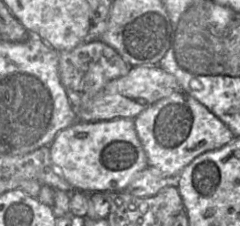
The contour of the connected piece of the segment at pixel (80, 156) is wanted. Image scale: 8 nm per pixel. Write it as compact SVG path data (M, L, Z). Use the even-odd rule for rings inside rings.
M134 119L76 121L60 131L49 145L53 166L64 180L83 193L125 191L134 176L148 168L146 153L137 136Z

